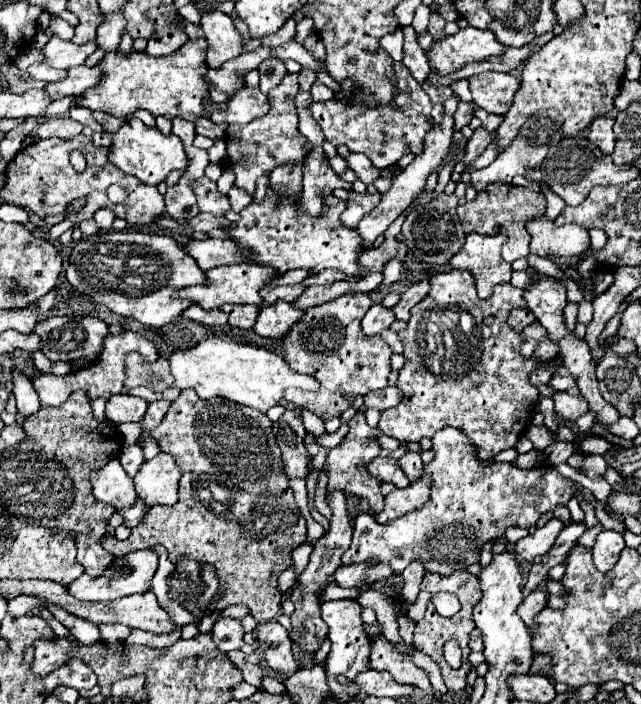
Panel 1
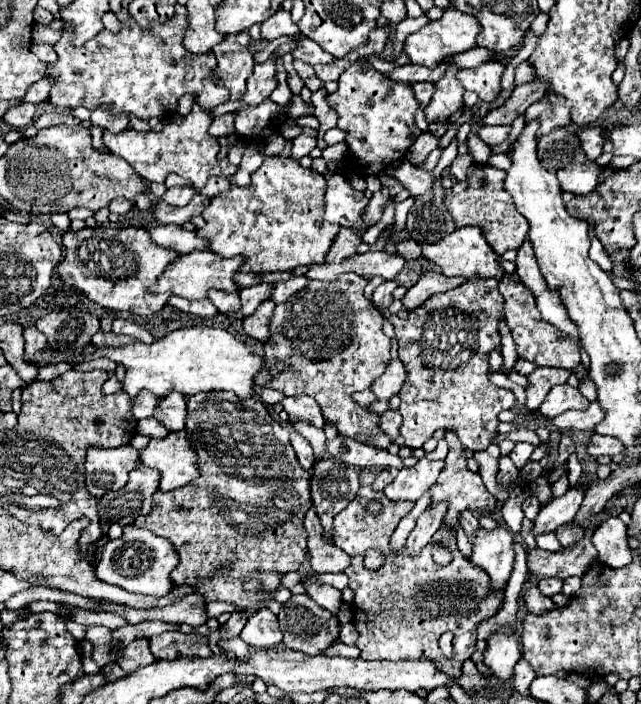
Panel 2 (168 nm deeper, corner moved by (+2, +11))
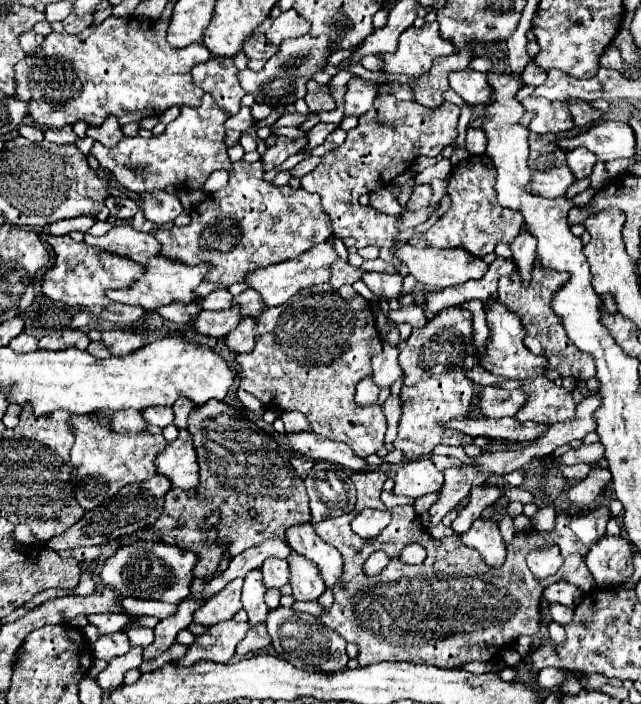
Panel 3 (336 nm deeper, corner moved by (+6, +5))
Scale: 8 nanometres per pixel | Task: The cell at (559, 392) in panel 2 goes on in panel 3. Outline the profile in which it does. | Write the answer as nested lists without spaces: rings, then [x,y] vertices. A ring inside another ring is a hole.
[[[501,302],[485,304],[485,314],[487,314],[489,338],[487,338],[485,354],[483,356],[477,354],[477,362],[495,376],[521,380],[521,382],[525,380],[525,384],[521,384],[523,394],[525,394],[525,404],[515,414],[517,422],[531,420],[537,424],[555,424],[555,422],[563,422],[565,418],[573,418],[575,402],[571,398],[571,392],[567,392],[565,388],[559,388],[551,380],[547,380],[545,374],[547,374],[548,361],[543,356],[529,352],[529,348],[523,344],[525,328],[523,328],[519,316],[513,314],[511,310],[505,310],[505,306]]]

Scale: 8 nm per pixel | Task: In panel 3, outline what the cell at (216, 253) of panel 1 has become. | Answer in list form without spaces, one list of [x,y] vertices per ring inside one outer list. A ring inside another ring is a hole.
[[[129,224],[115,226],[105,236],[93,236],[85,234],[85,242],[89,246],[97,246],[101,250],[111,250],[117,256],[125,256],[129,260],[135,260],[137,264],[145,264],[151,256],[157,256],[159,242],[153,234],[141,234],[133,230]]]

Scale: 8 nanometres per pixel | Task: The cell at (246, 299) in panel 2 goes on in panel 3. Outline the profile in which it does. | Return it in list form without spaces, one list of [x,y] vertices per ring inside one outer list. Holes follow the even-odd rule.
[[[227,308],[227,310],[221,310],[221,312],[205,312],[205,310],[201,310],[197,314],[193,326],[195,326],[197,334],[223,338],[225,334],[229,334],[239,324],[239,320],[241,320],[241,316],[233,308]]]

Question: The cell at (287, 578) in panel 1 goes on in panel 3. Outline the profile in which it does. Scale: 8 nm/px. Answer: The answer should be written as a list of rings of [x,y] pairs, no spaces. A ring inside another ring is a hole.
[[[235,578],[219,594],[207,600],[195,614],[195,624],[213,626],[217,622],[233,618],[241,610],[241,578]]]

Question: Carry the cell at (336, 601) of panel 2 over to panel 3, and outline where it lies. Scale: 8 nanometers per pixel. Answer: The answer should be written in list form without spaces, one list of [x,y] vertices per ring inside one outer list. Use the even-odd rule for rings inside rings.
[[[291,550],[287,556],[289,564],[289,584],[293,588],[293,598],[295,600],[317,600],[325,592],[325,582],[317,570],[317,564],[307,560],[305,556],[297,554]]]

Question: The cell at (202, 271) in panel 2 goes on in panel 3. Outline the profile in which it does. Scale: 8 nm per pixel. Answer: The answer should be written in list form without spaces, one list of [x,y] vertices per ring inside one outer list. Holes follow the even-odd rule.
[[[153,256],[145,264],[145,274],[135,280],[131,286],[121,288],[121,290],[107,290],[107,298],[121,302],[121,304],[131,304],[131,306],[141,306],[147,312],[155,310],[157,306],[163,306],[167,302],[191,302],[195,300],[195,288],[199,282],[205,278],[209,272],[209,264],[199,264],[199,266],[181,266],[179,262],[169,262],[165,258]]]

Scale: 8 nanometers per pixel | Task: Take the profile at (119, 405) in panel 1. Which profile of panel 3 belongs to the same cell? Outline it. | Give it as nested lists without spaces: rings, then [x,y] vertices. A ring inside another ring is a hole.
[[[151,406],[151,408],[145,408],[143,410],[143,418],[153,424],[153,426],[169,426],[173,424],[175,420],[175,414],[173,414],[173,408],[159,408],[159,406]]]

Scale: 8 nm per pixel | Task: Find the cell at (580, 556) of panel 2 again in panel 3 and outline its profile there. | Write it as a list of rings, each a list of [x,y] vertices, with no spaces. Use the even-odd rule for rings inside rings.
[[[375,468],[369,472],[353,472],[351,480],[357,488],[355,510],[349,514],[343,514],[341,518],[321,520],[313,528],[327,544],[335,546],[343,556],[343,574],[331,586],[335,602],[329,610],[323,610],[319,614],[319,620],[327,628],[339,632],[345,638],[345,642],[353,642],[359,646],[357,660],[363,668],[377,664],[377,662],[413,662],[413,664],[431,664],[437,668],[459,668],[461,664],[473,662],[473,660],[493,662],[503,650],[507,650],[507,646],[513,646],[519,636],[539,632],[539,626],[541,626],[539,604],[541,604],[541,594],[545,590],[543,582],[547,582],[547,584],[553,584],[559,580],[583,582],[585,592],[591,592],[595,588],[593,576],[589,574],[589,568],[585,566],[585,556],[587,556],[589,548],[595,542],[599,542],[601,536],[605,536],[605,526],[611,518],[607,506],[597,506],[585,514],[575,514],[575,516],[571,516],[567,512],[557,512],[555,528],[551,532],[525,530],[525,532],[515,534],[513,542],[507,544],[505,564],[499,568],[491,568],[483,562],[483,558],[477,554],[477,550],[467,548],[459,536],[447,536],[447,538],[435,540],[429,532],[425,532],[427,528],[421,524],[421,518],[417,516],[415,508],[411,508],[411,506],[391,508],[389,510],[391,522],[377,538],[371,538],[371,540],[359,538],[351,530],[349,524],[365,508],[385,510],[385,504],[381,502],[381,484],[387,480],[387,474],[381,468]],[[411,542],[417,542],[417,544],[425,546],[425,550],[427,550],[427,558],[419,566],[407,566],[399,560],[399,552],[403,550],[403,546],[407,546]],[[549,544],[559,546],[561,556],[563,556],[563,566],[559,568],[559,572],[555,576],[549,576],[547,580],[535,580],[531,570],[525,564],[525,558],[533,546],[549,546]],[[375,550],[383,550],[391,558],[391,562],[383,568],[381,574],[367,576],[363,572],[363,564]]]

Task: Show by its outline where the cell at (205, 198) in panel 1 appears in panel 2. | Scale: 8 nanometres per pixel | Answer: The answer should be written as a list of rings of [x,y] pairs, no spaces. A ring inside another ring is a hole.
[[[193,104],[193,110],[185,116],[183,124],[167,124],[159,132],[139,132],[133,128],[127,128],[119,134],[113,134],[109,130],[103,132],[103,144],[111,154],[121,156],[127,160],[137,174],[141,174],[147,182],[165,182],[169,174],[179,174],[187,178],[195,192],[199,192],[211,176],[223,176],[229,178],[237,172],[235,166],[231,166],[227,160],[219,160],[219,142],[217,138],[207,134],[207,128],[211,124],[211,114],[201,110],[201,106]]]

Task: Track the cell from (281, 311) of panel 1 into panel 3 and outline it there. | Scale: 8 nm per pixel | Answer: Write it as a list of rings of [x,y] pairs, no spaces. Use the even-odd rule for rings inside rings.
[[[241,318],[239,326],[225,336],[225,344],[235,354],[253,350],[253,346],[255,346],[255,318]]]

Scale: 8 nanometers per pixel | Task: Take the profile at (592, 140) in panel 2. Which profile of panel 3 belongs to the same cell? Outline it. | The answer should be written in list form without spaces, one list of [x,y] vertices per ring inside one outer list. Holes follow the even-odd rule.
[[[573,150],[573,154],[567,154],[567,164],[577,180],[591,176],[595,162],[597,162],[597,158],[593,158],[593,154],[589,154],[589,150]]]

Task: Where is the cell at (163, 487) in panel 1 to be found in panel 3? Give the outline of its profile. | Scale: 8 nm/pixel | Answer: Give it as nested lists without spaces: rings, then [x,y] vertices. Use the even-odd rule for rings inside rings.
[[[179,430],[179,438],[175,442],[169,442],[165,446],[165,450],[159,454],[157,458],[157,472],[165,474],[171,482],[173,488],[181,488],[181,490],[191,490],[199,484],[199,464],[197,464],[197,454],[193,448],[193,438],[187,430]]]

